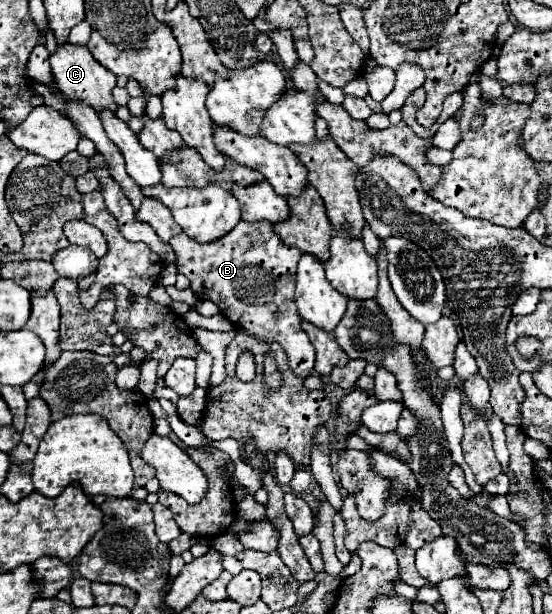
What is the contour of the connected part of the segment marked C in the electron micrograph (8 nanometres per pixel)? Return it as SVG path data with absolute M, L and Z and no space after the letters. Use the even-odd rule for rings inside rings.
M65 43L61 47L57 47L57 53L51 55L51 69L53 69L53 79L55 79L55 87L71 101L87 101L87 105L91 105L97 113L101 109L109 109L111 113L117 113L117 103L111 97L111 91L115 87L115 75L109 69L103 69L103 65L99 65L87 47L79 47L79 45L71 45Z

